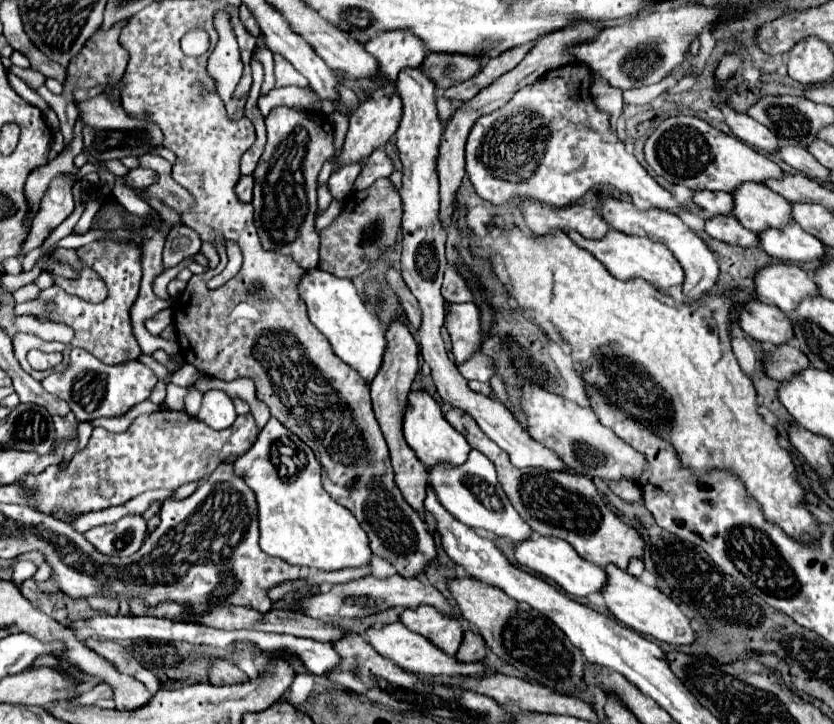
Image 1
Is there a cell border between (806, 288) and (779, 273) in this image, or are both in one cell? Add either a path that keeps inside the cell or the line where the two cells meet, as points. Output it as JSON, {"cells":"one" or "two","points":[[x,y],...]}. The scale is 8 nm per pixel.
{"cells":"one","points":[[792,278]]}

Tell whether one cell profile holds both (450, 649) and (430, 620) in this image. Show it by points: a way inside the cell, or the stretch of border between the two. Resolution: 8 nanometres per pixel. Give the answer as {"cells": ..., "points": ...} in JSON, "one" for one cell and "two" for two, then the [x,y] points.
{"cells":"one","points":[[437,638]]}

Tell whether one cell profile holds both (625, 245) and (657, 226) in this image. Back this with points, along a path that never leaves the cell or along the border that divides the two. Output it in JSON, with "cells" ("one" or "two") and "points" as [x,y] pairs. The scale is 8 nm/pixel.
{"cells":"two","points":[[611,228],[628,235],[647,237],[655,242],[664,244],[673,253],[673,256],[675,256],[685,271],[683,287]]}

